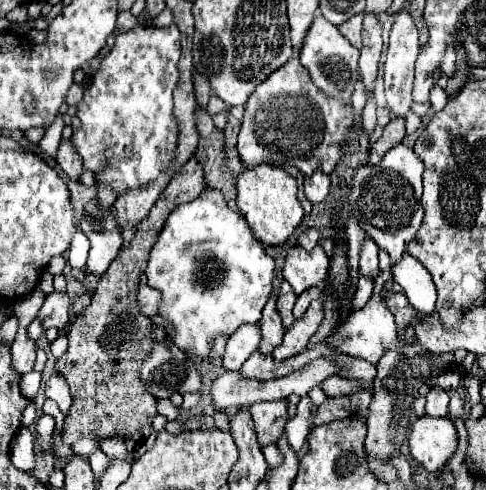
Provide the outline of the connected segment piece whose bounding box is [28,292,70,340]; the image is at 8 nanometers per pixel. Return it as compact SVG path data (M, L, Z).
M54 292L46 296L46 302L40 308L36 320L28 326L28 336L32 340L38 340L38 336L48 328L64 330L68 324L68 310L70 310L70 298L66 296L66 292Z

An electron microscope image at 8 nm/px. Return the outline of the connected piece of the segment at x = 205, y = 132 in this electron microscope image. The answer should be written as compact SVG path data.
M196 106L196 126L200 132L200 142L194 152L196 162L204 170L206 188L216 188L222 192L224 200L236 198L236 180L230 172L224 168L226 152L224 152L224 132L218 130L206 110Z

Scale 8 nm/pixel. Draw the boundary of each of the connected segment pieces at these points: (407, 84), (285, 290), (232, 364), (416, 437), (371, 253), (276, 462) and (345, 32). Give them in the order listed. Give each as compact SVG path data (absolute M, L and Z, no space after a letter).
M404 10L398 14L392 32L390 32L390 44L386 52L384 62L384 88L386 88L386 100L390 108L392 118L404 118L412 108L412 86L414 86L414 62L418 56L418 30L414 26L414 20Z
M284 280L282 282L282 288L280 288L280 294L278 294L278 314L282 318L284 328L288 328L288 326L294 324L294 316L292 316L294 302L296 302L296 294L292 292L290 284Z
M256 324L254 326L240 326L238 334L232 334L226 342L224 368L226 370L240 370L240 366L248 360L248 356L258 350L260 340L262 340L262 334Z
M418 418L412 424L408 446L412 458L428 472L442 470L458 448L454 422L450 418Z
M366 236L364 244L360 248L360 274L368 278L378 276L378 246Z
M276 444L264 448L264 456L266 456L266 462L268 462L268 468L270 470L278 468L282 464L282 460L284 460L284 456L282 456L282 452L280 452L280 448Z
M362 14L350 18L348 22L340 24L338 26L340 34L348 38L348 42L354 46L354 48L360 48L362 46Z

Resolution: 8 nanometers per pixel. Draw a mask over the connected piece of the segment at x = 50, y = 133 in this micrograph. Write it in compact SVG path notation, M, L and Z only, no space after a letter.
M60 116L60 118L56 118L56 122L50 128L46 128L46 134L38 144L44 154L48 154L48 156L56 154L56 148L58 148L60 138L62 138L62 130L64 130L64 122L62 122L62 116Z

